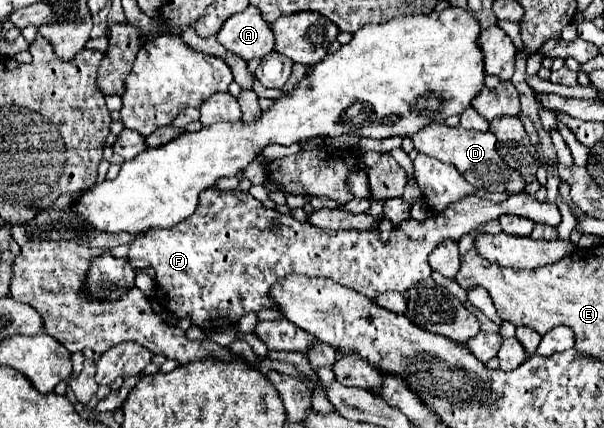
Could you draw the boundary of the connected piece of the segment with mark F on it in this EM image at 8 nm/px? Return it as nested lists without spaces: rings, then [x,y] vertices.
[[[212,187],[210,191],[204,191],[204,193],[200,195],[200,201],[198,201],[198,207],[196,207],[194,215],[190,215],[188,219],[184,219],[182,223],[178,223],[178,227],[170,227],[170,229],[158,229],[158,227],[154,227],[154,229],[146,231],[144,235],[138,235],[138,237],[132,241],[132,245],[130,245],[128,259],[144,259],[144,261],[150,263],[150,267],[156,271],[156,277],[154,277],[154,281],[156,281],[156,297],[158,297],[158,301],[160,301],[170,313],[174,313],[178,319],[190,319],[192,325],[202,327],[202,329],[206,329],[206,331],[220,331],[220,329],[226,329],[226,327],[236,325],[238,319],[240,319],[242,315],[246,315],[246,313],[260,313],[260,311],[264,311],[264,309],[274,309],[274,299],[270,299],[270,287],[272,287],[278,279],[284,279],[286,275],[292,275],[292,273],[314,275],[314,277],[318,277],[318,275],[320,275],[320,277],[330,277],[330,279],[334,279],[336,283],[342,283],[342,285],[346,285],[346,287],[350,287],[350,289],[356,289],[358,293],[366,295],[368,299],[376,299],[380,293],[386,293],[386,291],[406,293],[410,287],[416,287],[420,281],[424,281],[424,279],[430,277],[432,267],[428,265],[428,255],[434,251],[434,247],[436,247],[438,243],[442,243],[446,237],[452,237],[454,241],[458,241],[462,235],[472,233],[476,227],[484,225],[484,223],[490,221],[490,219],[498,219],[502,213],[520,215],[520,217],[532,219],[534,223],[548,223],[548,225],[552,225],[552,227],[556,227],[556,225],[560,223],[560,211],[558,211],[556,205],[546,203],[546,201],[540,203],[540,201],[536,201],[536,199],[534,199],[532,195],[528,195],[528,193],[512,195],[512,197],[508,197],[508,199],[502,201],[502,203],[494,203],[494,201],[478,199],[478,197],[466,197],[466,199],[462,199],[462,201],[458,201],[458,203],[446,207],[442,213],[430,213],[430,217],[428,217],[426,221],[422,221],[422,223],[416,223],[416,221],[408,219],[406,223],[398,225],[398,231],[392,231],[392,233],[390,233],[390,239],[388,239],[388,243],[384,245],[384,243],[380,241],[380,237],[378,237],[378,231],[376,231],[376,233],[368,233],[368,231],[326,231],[326,229],[318,229],[318,227],[314,227],[314,225],[310,225],[310,223],[300,223],[300,221],[296,221],[296,219],[290,217],[290,215],[282,215],[282,213],[278,213],[278,211],[274,211],[274,209],[266,209],[266,207],[264,207],[260,201],[256,201],[250,193],[244,193],[244,191],[220,191],[220,189]]]

